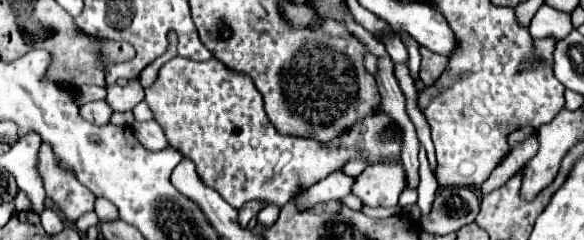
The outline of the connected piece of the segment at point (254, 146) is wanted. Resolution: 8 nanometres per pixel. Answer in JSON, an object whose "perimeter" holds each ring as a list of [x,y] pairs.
{"perimeter":[[[174,57],[162,65],[158,79],[144,93],[144,101],[162,125],[168,145],[192,157],[200,179],[218,189],[222,199],[230,201],[234,209],[252,199],[282,207],[298,189],[314,185],[354,159],[364,159],[370,165],[400,163],[402,131],[380,107],[328,143],[282,135],[266,117],[262,95],[252,79],[244,73],[228,73],[216,59],[198,63]]]}

